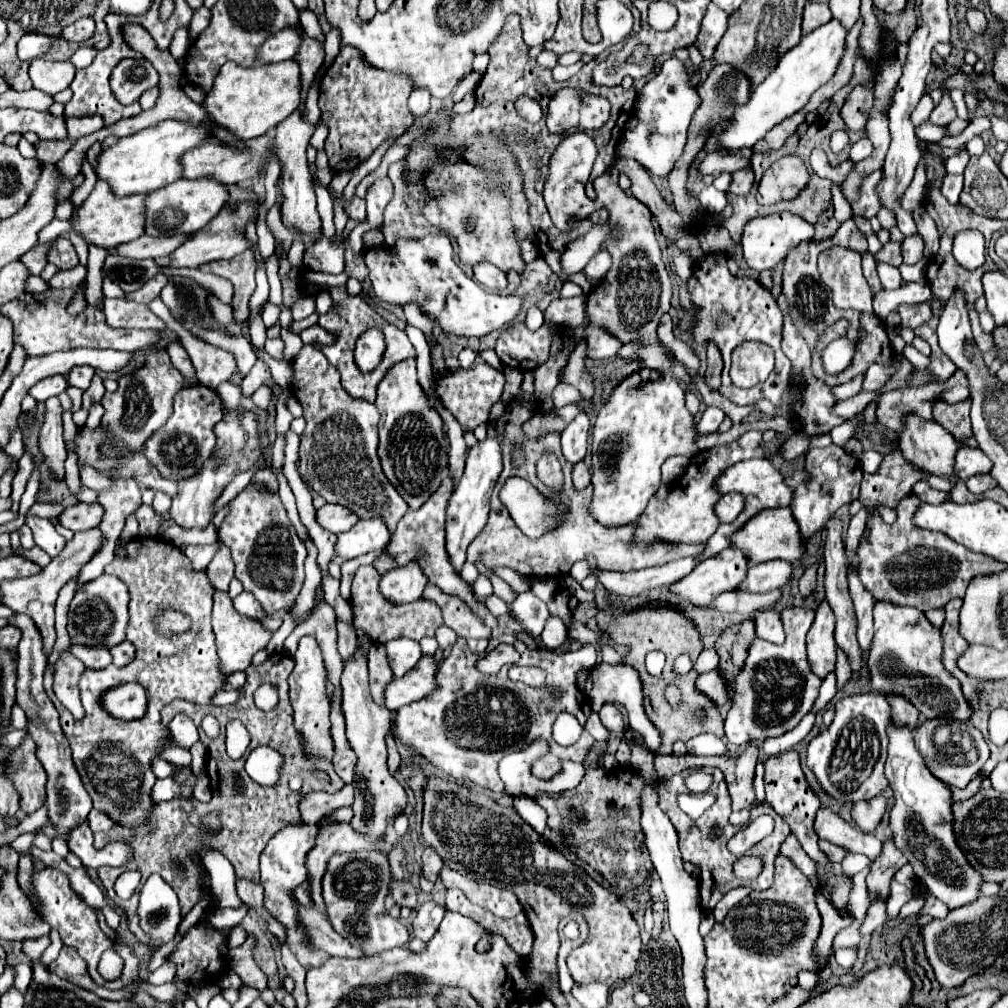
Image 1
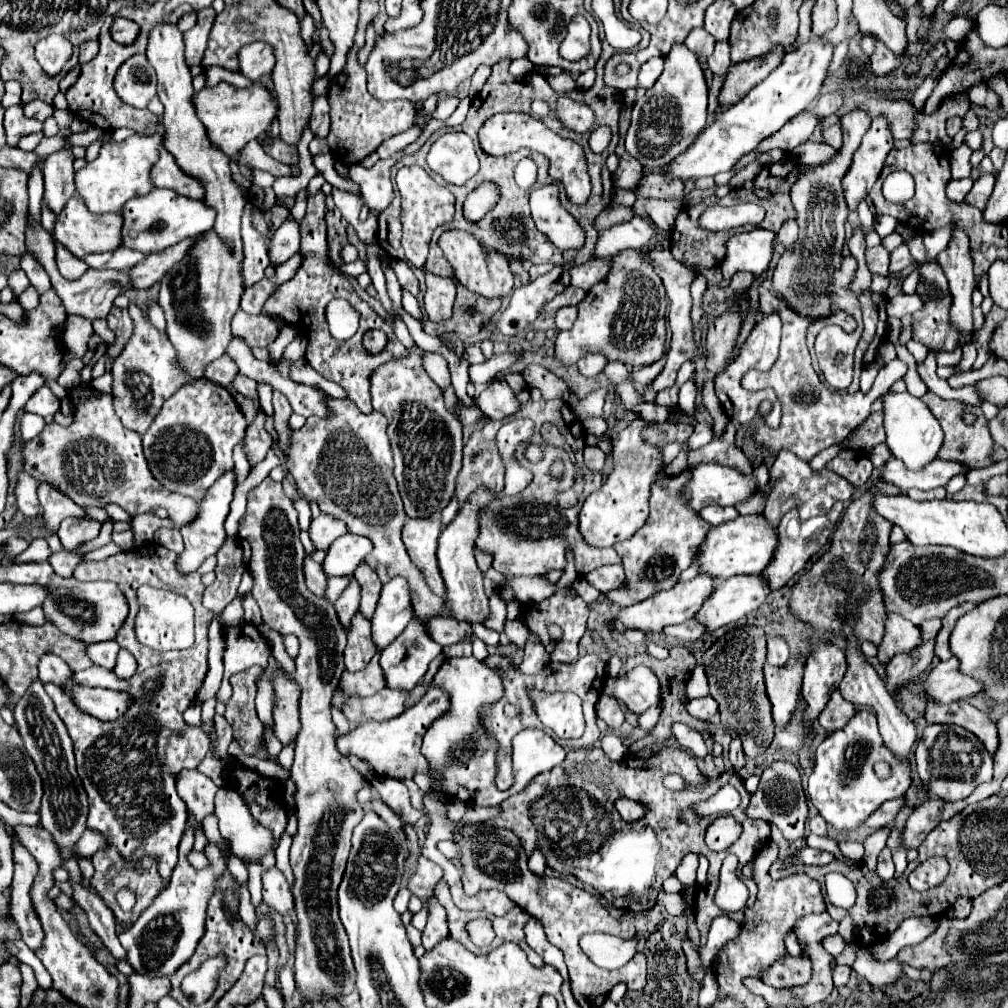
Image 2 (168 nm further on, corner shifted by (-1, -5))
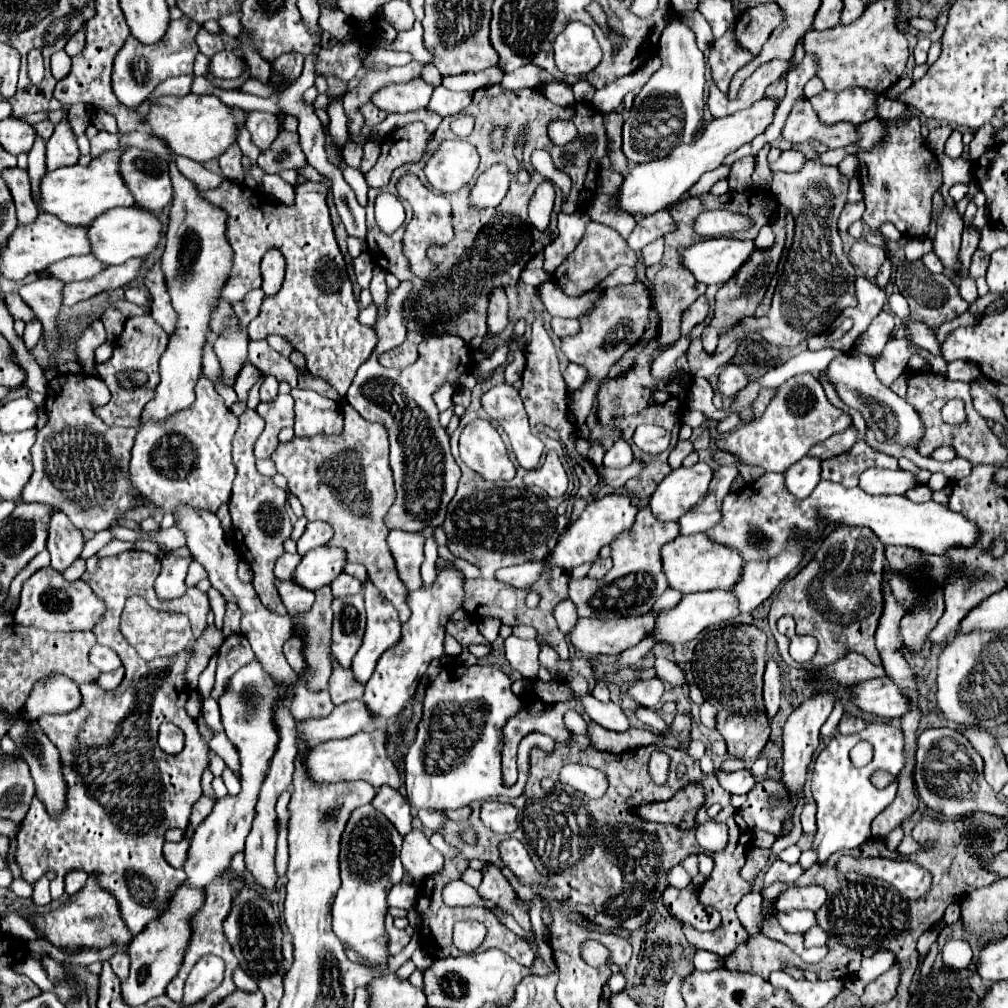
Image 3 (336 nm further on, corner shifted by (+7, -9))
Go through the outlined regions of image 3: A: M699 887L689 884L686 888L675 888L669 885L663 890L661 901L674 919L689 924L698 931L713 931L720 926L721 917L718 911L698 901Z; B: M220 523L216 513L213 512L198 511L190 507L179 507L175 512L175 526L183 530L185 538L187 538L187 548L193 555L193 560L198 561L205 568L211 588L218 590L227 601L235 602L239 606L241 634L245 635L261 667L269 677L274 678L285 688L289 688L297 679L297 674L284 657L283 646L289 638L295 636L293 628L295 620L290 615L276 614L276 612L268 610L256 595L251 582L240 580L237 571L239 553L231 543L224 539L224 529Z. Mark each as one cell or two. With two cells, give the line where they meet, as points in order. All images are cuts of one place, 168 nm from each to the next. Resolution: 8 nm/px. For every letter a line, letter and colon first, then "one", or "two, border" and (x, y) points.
A: one
B: one

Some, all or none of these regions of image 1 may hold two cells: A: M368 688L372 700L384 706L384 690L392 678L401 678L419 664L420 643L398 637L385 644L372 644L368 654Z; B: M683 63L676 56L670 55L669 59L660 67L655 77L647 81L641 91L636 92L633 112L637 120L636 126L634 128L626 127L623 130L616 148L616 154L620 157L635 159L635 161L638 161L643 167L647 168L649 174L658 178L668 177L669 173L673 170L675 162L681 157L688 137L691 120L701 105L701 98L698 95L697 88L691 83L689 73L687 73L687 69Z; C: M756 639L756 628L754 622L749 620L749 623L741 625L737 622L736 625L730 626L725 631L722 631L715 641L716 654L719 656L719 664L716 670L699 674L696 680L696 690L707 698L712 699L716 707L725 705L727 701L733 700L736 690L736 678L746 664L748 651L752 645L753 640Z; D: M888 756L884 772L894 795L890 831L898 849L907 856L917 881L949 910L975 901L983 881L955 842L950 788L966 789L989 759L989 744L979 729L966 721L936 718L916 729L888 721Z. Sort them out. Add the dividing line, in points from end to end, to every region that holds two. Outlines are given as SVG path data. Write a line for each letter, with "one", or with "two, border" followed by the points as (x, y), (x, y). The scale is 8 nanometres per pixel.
A: two, border (384, 644), (383, 649), (386, 660), (394, 677)
B: one
C: two, border (716, 669), (723, 679), (729, 699)
D: two, border (914, 730), (913, 741), (915, 748), (926, 767), (936, 778), (950, 787)

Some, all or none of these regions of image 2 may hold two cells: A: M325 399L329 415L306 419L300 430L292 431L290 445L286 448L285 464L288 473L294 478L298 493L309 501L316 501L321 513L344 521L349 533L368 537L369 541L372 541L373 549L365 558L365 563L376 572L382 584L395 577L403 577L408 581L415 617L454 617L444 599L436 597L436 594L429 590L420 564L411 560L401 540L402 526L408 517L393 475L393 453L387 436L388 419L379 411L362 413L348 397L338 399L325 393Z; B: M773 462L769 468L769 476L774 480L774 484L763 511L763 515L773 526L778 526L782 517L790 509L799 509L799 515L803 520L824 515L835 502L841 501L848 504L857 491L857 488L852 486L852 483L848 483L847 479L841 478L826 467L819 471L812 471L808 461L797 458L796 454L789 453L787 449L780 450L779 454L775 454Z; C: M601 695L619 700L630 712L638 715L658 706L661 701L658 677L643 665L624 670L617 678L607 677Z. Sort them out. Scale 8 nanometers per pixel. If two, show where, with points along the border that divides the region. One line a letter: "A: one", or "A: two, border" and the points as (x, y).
A: one
B: one
C: one

